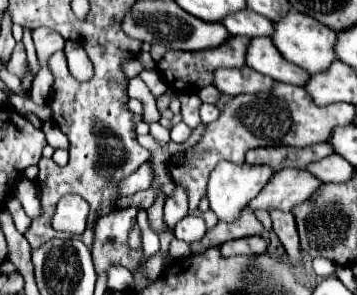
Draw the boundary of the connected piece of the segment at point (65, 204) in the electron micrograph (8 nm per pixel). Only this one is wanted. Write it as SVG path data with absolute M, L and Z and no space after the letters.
M67 195L59 199L59 205L51 217L51 225L53 229L79 235L86 229L88 214L87 201L83 201L79 195Z

